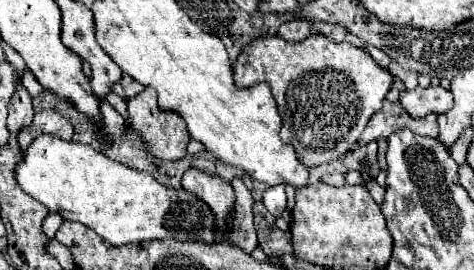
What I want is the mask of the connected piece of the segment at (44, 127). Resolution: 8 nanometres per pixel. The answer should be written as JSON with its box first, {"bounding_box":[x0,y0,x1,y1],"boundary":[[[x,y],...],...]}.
{"bounding_box":[17,111,73,151],"boundary":[[[39,111],[33,115],[33,121],[29,127],[23,127],[17,133],[17,141],[19,147],[25,151],[29,147],[29,143],[39,137],[39,135],[55,135],[59,139],[71,139],[73,137],[73,125],[61,117],[57,111]]]}

